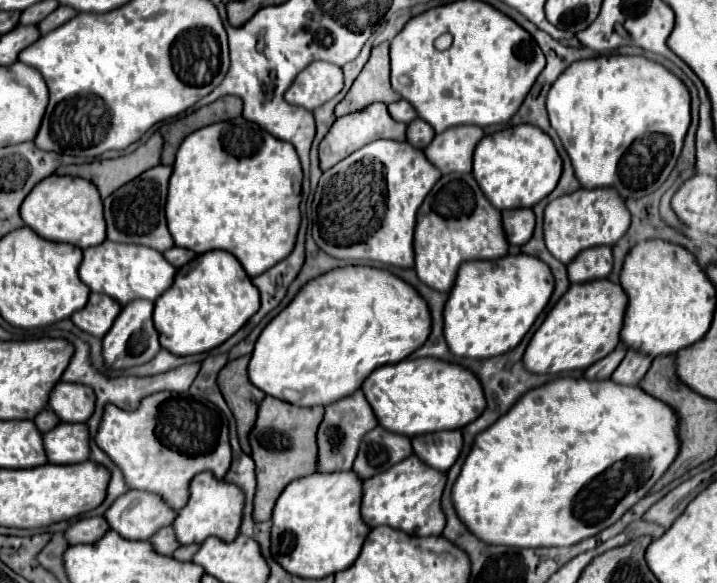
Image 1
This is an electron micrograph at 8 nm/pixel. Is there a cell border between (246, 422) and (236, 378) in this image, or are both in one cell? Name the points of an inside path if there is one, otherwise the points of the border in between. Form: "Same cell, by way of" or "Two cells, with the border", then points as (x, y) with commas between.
Same cell, by way of (238, 400)

